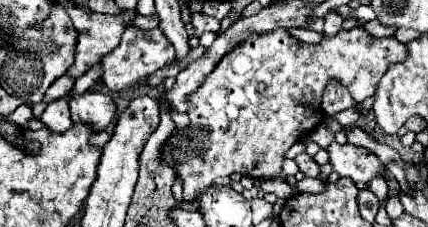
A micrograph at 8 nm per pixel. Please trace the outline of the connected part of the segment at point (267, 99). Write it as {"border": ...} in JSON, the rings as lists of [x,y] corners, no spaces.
{"border":[[[359,27],[341,29],[315,46],[293,38],[287,28],[265,34],[253,32],[233,52],[225,54],[201,88],[189,96],[191,124],[185,132],[175,132],[165,144],[165,162],[175,166],[183,178],[183,198],[197,200],[219,176],[233,172],[253,180],[285,180],[281,176],[285,152],[325,120],[321,110],[325,84],[337,78],[357,102],[363,102],[375,94],[389,64],[401,62],[405,56],[407,48],[399,40],[373,38]]]}

